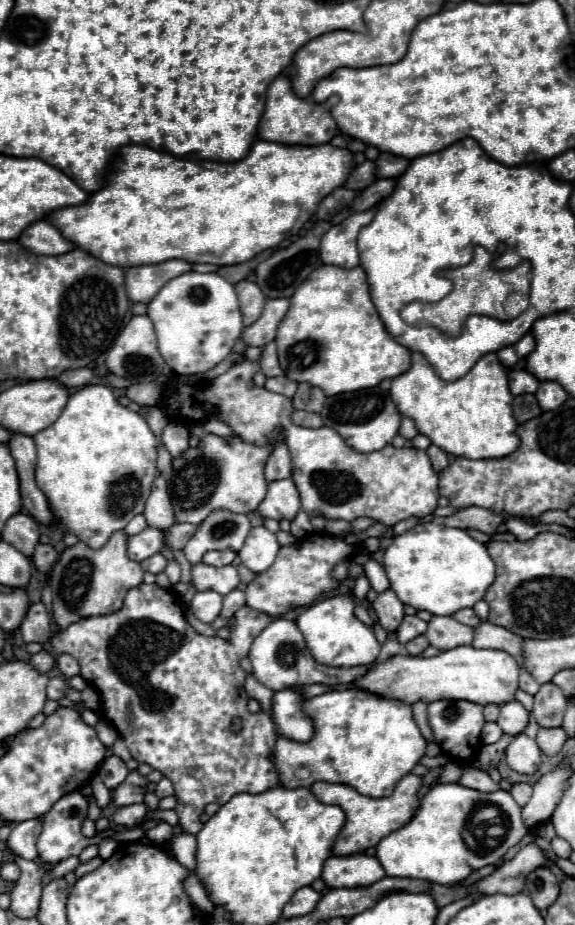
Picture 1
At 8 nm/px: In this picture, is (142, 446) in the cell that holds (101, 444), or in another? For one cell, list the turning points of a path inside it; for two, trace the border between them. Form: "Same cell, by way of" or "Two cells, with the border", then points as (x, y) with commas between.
Same cell, by way of (130, 442)

